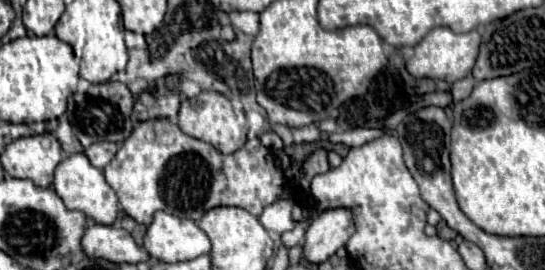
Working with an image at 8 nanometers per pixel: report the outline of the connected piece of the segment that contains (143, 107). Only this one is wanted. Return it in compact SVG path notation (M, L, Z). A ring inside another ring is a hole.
M143 92L137 96L135 104L135 120L149 118L175 118L179 112L179 96L177 92L167 92L167 96L155 96L155 92Z

